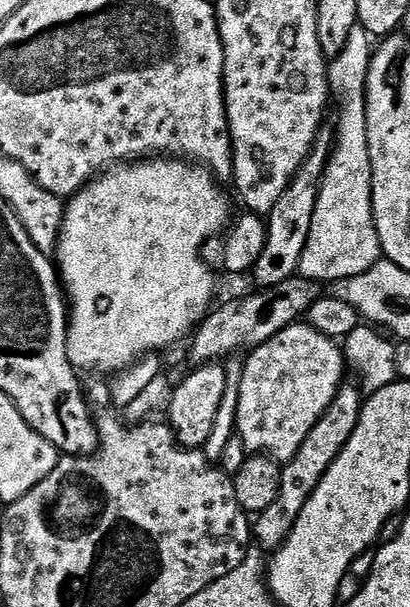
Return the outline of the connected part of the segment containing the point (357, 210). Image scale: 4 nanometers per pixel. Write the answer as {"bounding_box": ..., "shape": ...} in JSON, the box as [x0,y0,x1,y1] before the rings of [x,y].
{"bounding_box":[299,27,383,283],"shape":[[[361,27],[355,28],[349,32],[349,42],[345,44],[343,47],[343,51],[339,54],[339,56],[332,58],[331,64],[328,66],[329,71],[329,80],[331,82],[331,89],[332,92],[335,94],[336,100],[337,97],[341,100],[341,114],[337,117],[337,137],[335,133],[335,140],[332,142],[331,145],[331,152],[329,155],[329,164],[325,166],[325,178],[321,180],[321,190],[319,191],[319,199],[315,203],[315,215],[313,216],[313,222],[311,223],[311,235],[307,239],[307,247],[303,251],[303,259],[301,260],[301,268],[299,270],[300,276],[307,278],[308,281],[315,281],[318,283],[324,283],[324,281],[338,281],[338,283],[344,283],[349,280],[350,277],[358,277],[359,275],[363,275],[367,272],[368,269],[365,268],[365,253],[369,253],[369,249],[373,249],[373,257],[376,257],[379,261],[382,260],[383,254],[381,251],[381,241],[379,238],[375,241],[365,241],[365,229],[369,229],[369,220],[373,218],[373,176],[371,175],[371,159],[369,158],[369,144],[367,143],[367,111],[365,110],[365,80],[367,79],[367,75],[369,74],[369,59],[371,56],[371,45],[368,45],[366,40],[367,34],[364,29]]]}

